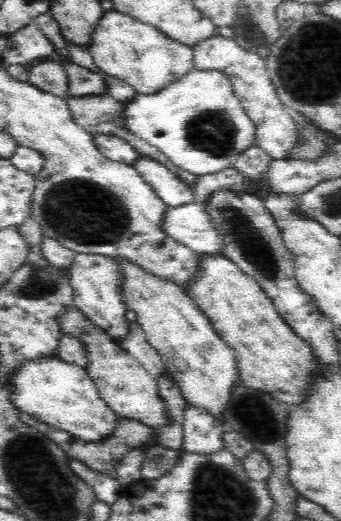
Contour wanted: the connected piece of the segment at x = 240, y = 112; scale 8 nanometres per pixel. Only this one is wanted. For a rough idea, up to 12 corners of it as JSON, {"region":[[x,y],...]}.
{"region":[[193,69],[127,125],[200,177],[236,168],[256,123],[232,78]]}

